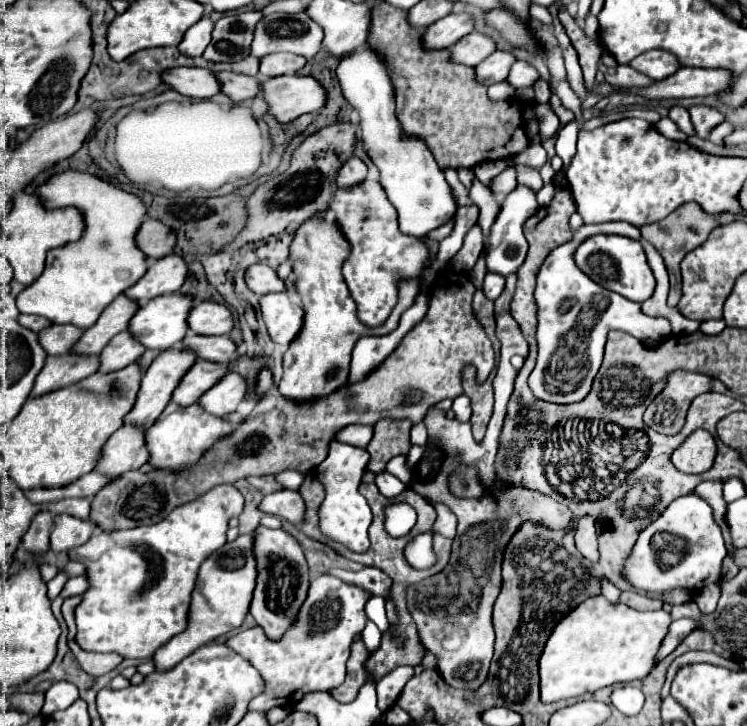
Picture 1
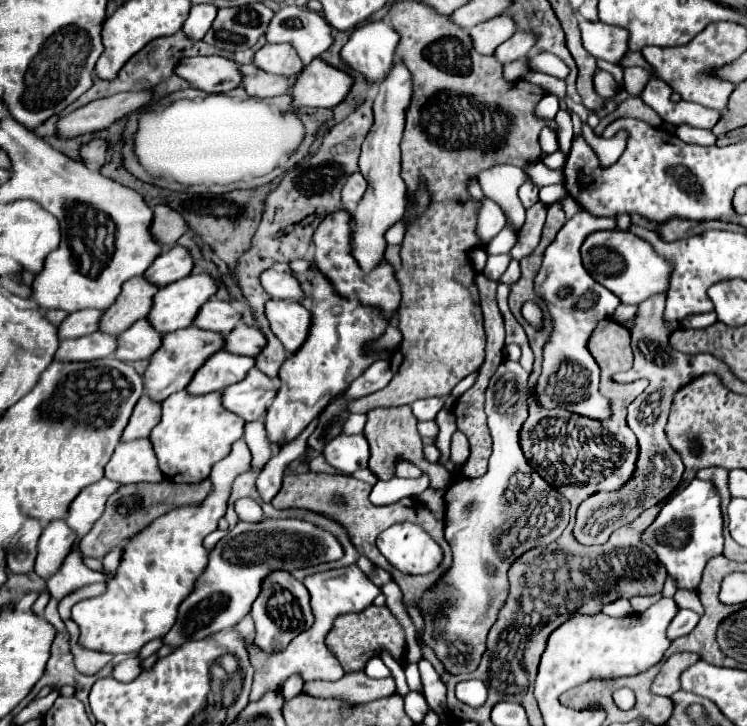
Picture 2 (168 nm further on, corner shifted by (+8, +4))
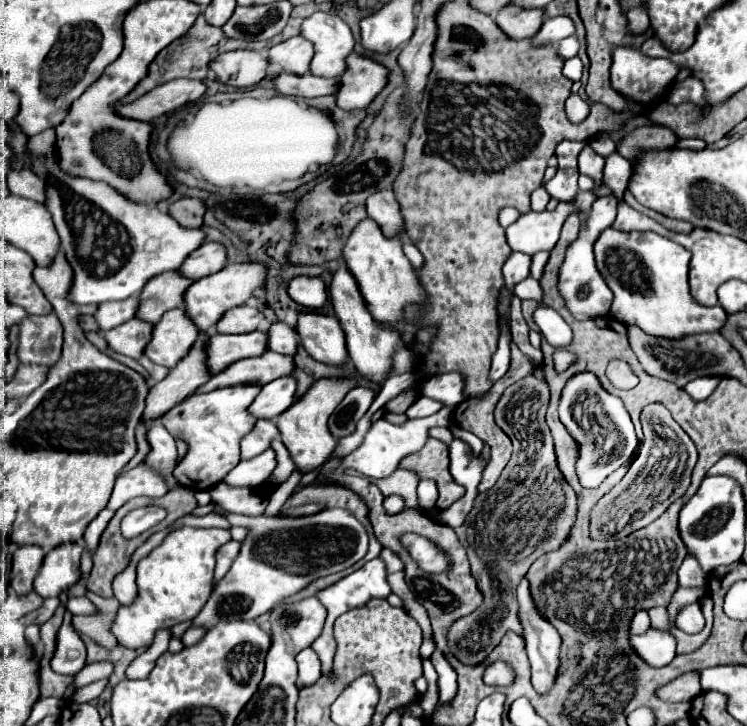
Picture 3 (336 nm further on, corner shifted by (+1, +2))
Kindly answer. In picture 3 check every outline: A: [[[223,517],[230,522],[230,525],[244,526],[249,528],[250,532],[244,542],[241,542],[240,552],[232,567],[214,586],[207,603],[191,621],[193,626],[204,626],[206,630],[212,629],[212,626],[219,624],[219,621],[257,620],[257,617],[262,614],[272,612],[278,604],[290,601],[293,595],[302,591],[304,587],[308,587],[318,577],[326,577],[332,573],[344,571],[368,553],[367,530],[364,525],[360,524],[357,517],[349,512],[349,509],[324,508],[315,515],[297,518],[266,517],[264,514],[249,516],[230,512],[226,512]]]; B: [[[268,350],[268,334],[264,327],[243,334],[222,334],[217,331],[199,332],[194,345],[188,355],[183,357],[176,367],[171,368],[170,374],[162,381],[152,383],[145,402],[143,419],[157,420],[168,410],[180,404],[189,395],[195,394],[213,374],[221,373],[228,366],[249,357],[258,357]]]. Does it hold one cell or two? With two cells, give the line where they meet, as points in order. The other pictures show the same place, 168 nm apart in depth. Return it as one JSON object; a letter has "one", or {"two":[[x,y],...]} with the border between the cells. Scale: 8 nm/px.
{"A":"one","B":{"two":[[211,333],[207,338],[205,363],[212,374]]}}

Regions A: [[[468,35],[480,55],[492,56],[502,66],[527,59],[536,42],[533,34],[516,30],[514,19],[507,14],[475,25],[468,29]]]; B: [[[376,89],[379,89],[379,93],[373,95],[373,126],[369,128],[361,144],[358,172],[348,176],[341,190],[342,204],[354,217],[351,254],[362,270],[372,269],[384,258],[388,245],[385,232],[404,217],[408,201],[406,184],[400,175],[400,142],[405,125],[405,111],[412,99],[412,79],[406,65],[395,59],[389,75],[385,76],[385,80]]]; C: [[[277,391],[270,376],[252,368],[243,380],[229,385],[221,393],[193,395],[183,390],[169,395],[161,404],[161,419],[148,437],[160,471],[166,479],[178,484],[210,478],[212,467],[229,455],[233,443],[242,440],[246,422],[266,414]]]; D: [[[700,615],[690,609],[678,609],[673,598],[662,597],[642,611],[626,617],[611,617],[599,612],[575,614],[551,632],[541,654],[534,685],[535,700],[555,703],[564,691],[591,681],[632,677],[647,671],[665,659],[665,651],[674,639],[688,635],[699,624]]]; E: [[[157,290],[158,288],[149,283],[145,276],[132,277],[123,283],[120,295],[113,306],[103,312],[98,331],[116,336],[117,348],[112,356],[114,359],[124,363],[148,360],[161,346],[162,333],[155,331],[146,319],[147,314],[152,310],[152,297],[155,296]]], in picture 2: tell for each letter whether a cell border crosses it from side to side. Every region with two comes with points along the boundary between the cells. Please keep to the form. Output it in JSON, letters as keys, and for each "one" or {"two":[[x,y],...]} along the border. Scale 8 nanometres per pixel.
{"A":{"two":[[516,30],[503,42],[492,55]]},"B":{"two":[[358,172],[367,185],[352,212]]},"C":{"two":[[221,393],[220,403],[245,422]]},"D":{"two":[[678,609],[665,629],[665,635],[671,642]]},"E":{"two":[[145,319],[136,320],[116,336]]}}

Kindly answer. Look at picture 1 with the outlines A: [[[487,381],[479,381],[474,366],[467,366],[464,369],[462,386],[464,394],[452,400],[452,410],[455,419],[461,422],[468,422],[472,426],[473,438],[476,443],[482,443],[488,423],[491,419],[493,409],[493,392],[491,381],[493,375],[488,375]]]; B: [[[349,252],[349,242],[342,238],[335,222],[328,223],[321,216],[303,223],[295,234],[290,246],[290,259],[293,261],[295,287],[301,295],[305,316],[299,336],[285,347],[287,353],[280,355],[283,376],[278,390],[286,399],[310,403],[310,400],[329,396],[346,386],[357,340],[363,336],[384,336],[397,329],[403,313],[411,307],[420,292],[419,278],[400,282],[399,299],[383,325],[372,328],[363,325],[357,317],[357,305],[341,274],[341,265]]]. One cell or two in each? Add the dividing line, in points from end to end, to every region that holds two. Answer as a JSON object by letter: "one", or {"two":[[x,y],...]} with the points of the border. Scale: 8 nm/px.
{"A":{"two":[[464,393],[470,401],[471,413],[469,422]]},"B":"one"}

